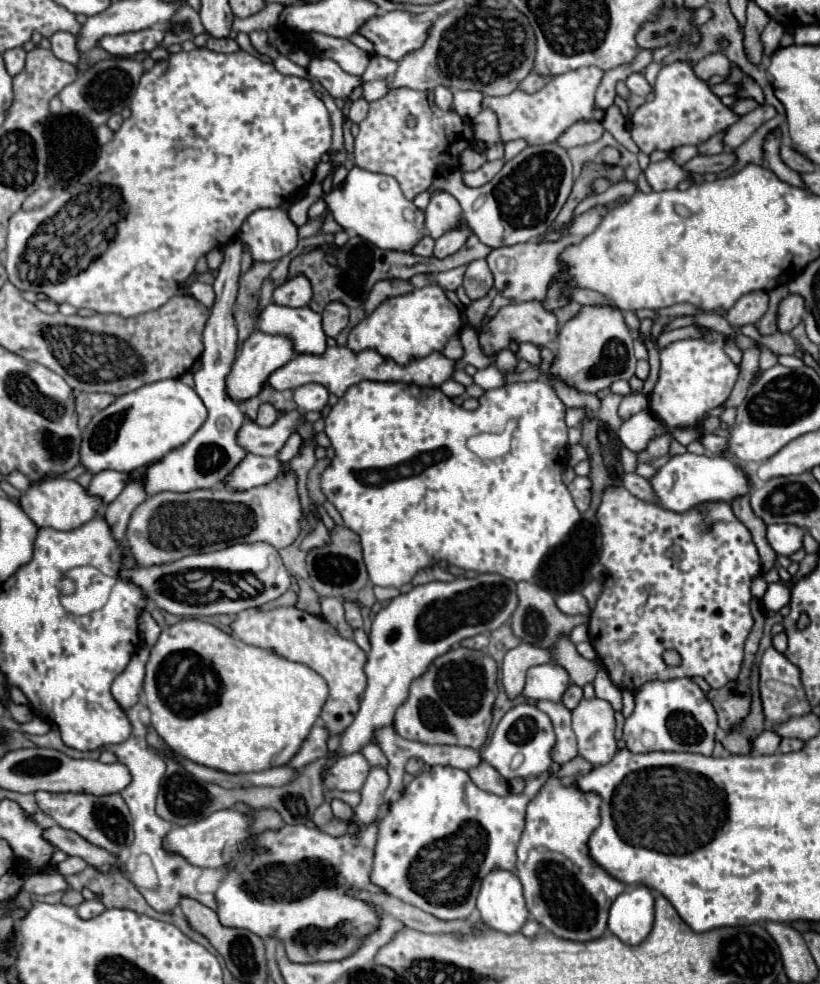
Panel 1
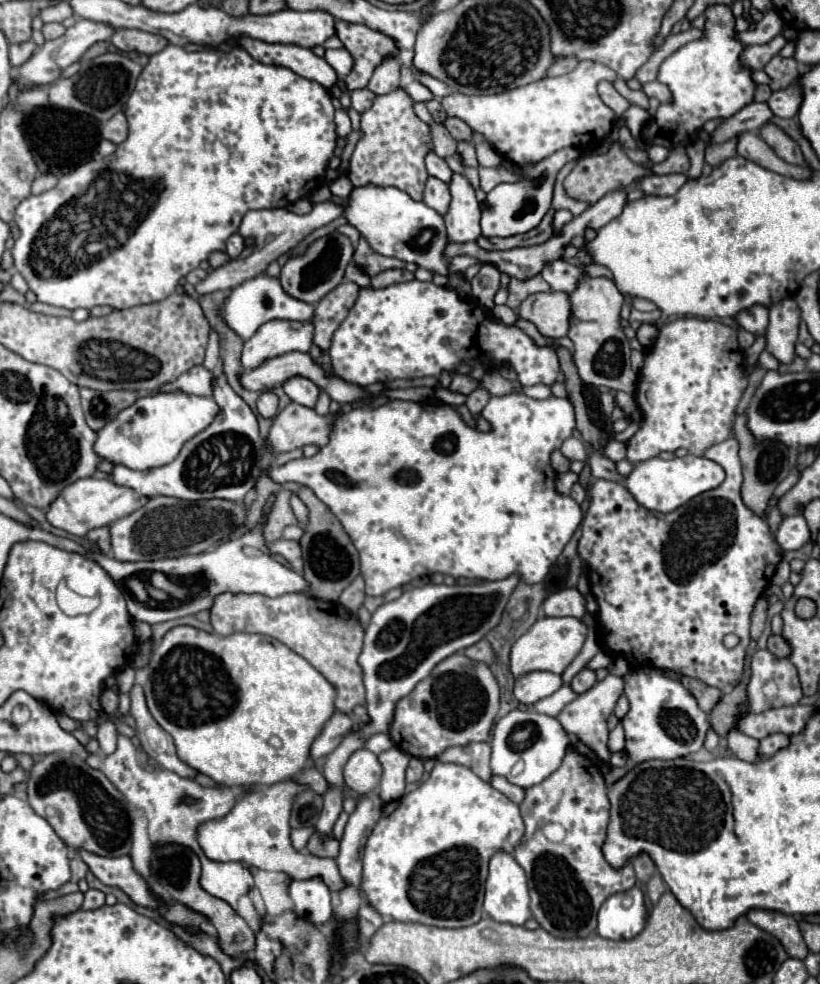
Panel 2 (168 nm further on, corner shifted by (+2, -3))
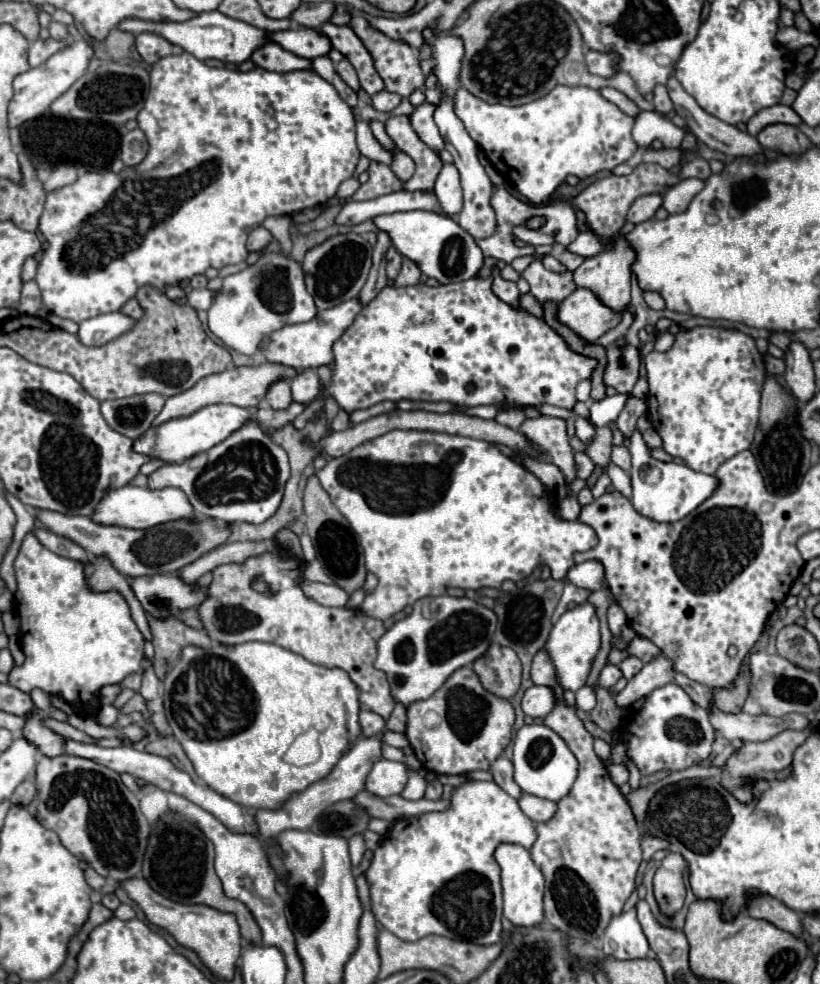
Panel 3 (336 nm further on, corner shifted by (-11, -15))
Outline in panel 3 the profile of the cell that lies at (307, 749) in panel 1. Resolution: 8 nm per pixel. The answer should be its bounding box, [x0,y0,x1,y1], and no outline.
[360,709,386,737]

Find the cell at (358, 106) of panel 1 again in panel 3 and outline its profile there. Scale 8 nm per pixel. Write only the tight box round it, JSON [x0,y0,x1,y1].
[372,89,402,111]

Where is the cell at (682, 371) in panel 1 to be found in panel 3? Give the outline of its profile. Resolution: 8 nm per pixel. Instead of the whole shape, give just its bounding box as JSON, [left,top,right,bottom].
[644,327,766,475]

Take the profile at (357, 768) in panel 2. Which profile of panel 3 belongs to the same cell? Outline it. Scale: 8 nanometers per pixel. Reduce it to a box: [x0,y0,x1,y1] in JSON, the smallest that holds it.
[366,759,408,797]

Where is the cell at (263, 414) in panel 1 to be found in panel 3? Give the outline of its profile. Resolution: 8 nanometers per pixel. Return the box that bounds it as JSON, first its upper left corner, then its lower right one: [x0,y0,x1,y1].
[264,379,292,409]

